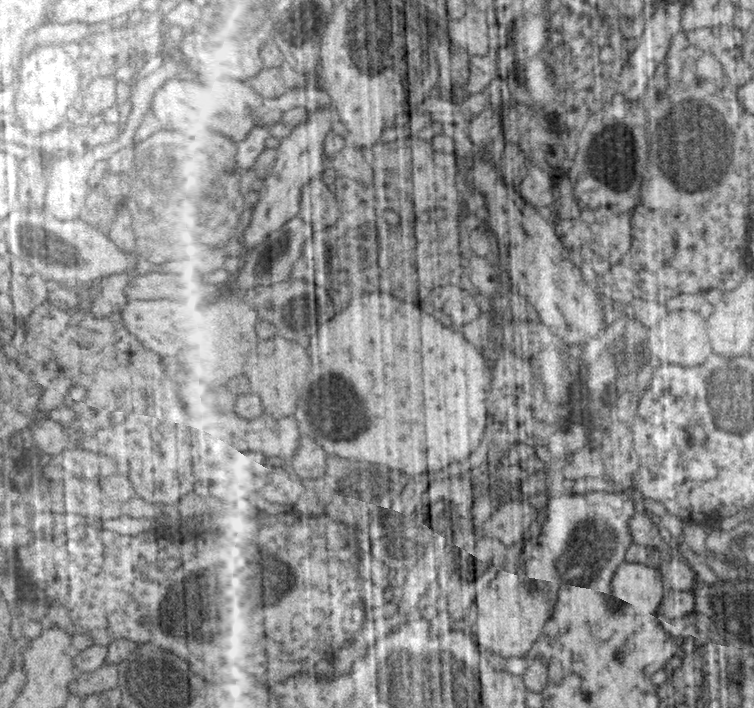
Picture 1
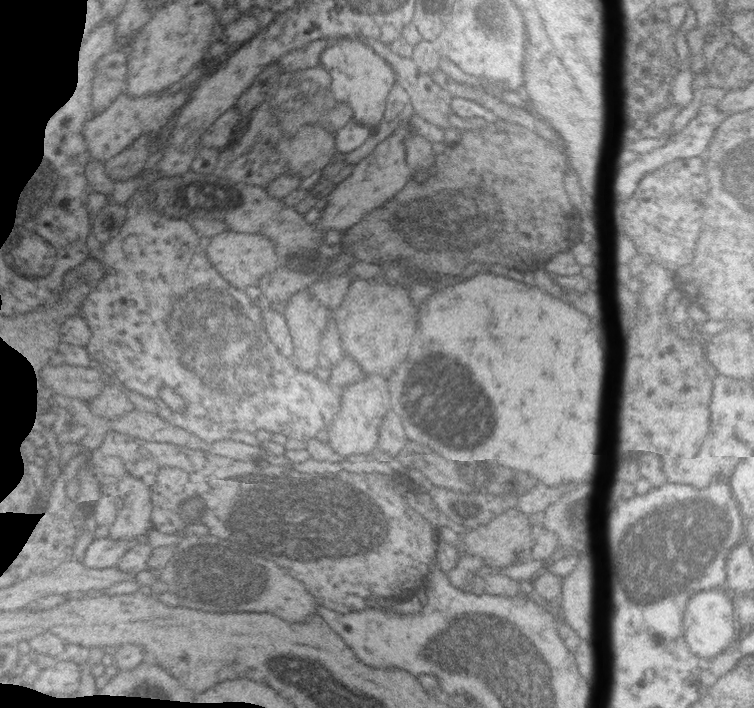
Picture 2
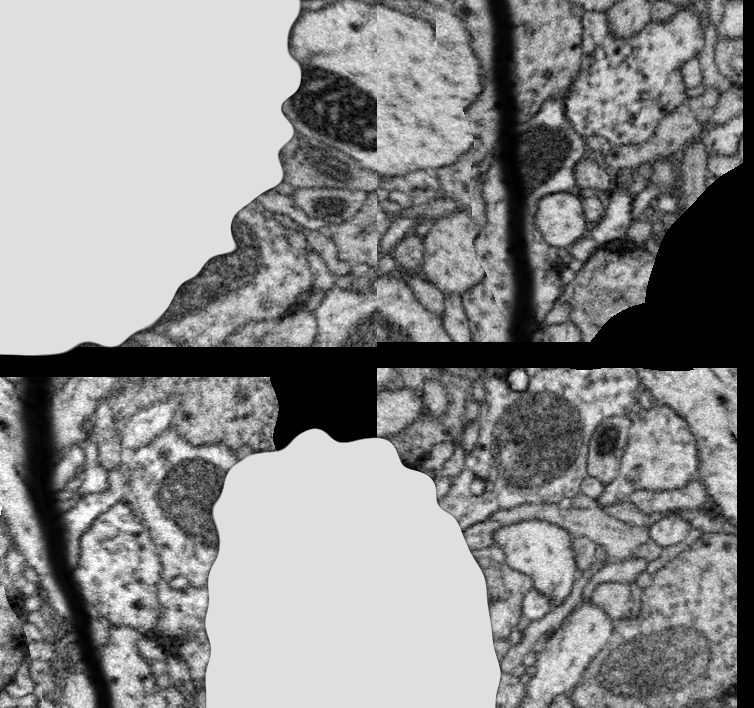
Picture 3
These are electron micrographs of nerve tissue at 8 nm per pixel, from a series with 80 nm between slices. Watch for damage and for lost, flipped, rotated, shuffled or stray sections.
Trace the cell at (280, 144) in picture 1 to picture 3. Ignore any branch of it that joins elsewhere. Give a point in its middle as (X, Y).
(584, 631)

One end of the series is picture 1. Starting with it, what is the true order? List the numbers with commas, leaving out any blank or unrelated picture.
1, 2, 3

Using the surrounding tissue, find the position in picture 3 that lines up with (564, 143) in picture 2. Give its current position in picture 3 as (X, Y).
(12, 525)

